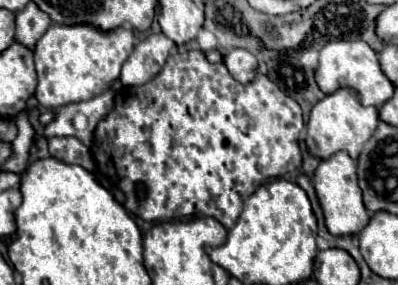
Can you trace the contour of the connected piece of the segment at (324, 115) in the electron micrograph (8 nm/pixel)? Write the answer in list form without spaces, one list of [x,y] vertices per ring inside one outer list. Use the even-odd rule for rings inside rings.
[[[352,87],[338,89],[330,95],[326,95],[322,101],[318,101],[312,107],[310,121],[306,125],[306,145],[308,151],[320,159],[326,159],[328,155],[334,155],[336,151],[348,151],[352,159],[358,159],[362,145],[374,135],[378,125],[378,109],[376,107],[364,107],[360,103],[360,95]]]

